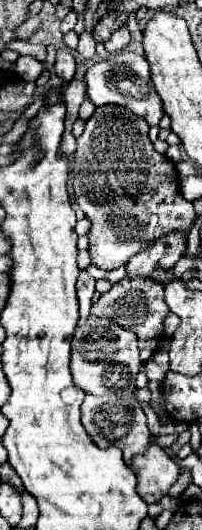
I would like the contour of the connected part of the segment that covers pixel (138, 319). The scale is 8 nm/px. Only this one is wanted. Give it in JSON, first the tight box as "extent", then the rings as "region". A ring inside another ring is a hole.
{"extent":[91,277,169,361],"region":[[[133,277],[131,281],[123,279],[119,283],[115,283],[111,287],[111,291],[101,295],[99,301],[91,307],[91,315],[107,317],[107,319],[119,323],[123,329],[133,331],[137,335],[143,361],[147,361],[153,355],[157,343],[161,341],[163,319],[167,317],[167,313],[169,313],[169,309],[163,299],[163,285],[159,281],[149,281],[149,279],[141,279],[141,277]]]}

